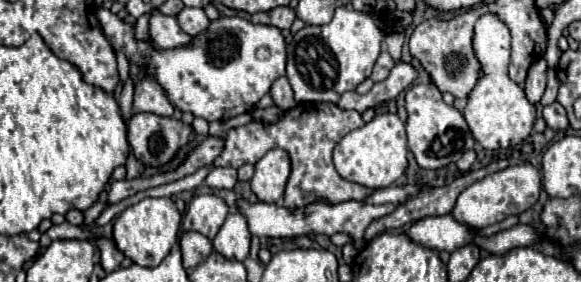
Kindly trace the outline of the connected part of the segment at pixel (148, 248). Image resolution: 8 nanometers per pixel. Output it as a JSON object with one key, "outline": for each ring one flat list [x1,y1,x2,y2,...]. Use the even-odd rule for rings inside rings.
{"outline":[[144,198,136,204,132,204,130,208,126,208,116,220,114,220,114,226,112,226,112,238,114,238,114,244,116,248,126,256,130,258,132,262,140,264,140,266,158,266,164,256,170,252,170,248,174,246,176,242,176,232,180,230,180,212,176,210,176,204,170,200,170,198]]}

